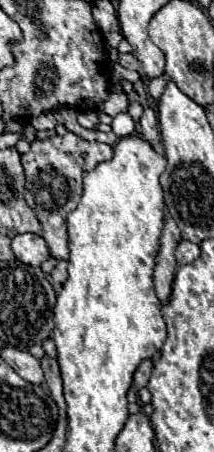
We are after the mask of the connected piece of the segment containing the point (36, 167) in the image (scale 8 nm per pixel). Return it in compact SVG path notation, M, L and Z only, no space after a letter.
M74 133L64 137L50 137L44 141L30 143L30 151L22 155L22 167L26 173L26 203L36 213L38 221L44 227L42 237L46 239L52 257L68 259L68 235L66 235L66 217L74 209L76 199L82 195L82 175L92 171L98 163L112 157L112 147L106 143L90 143Z

